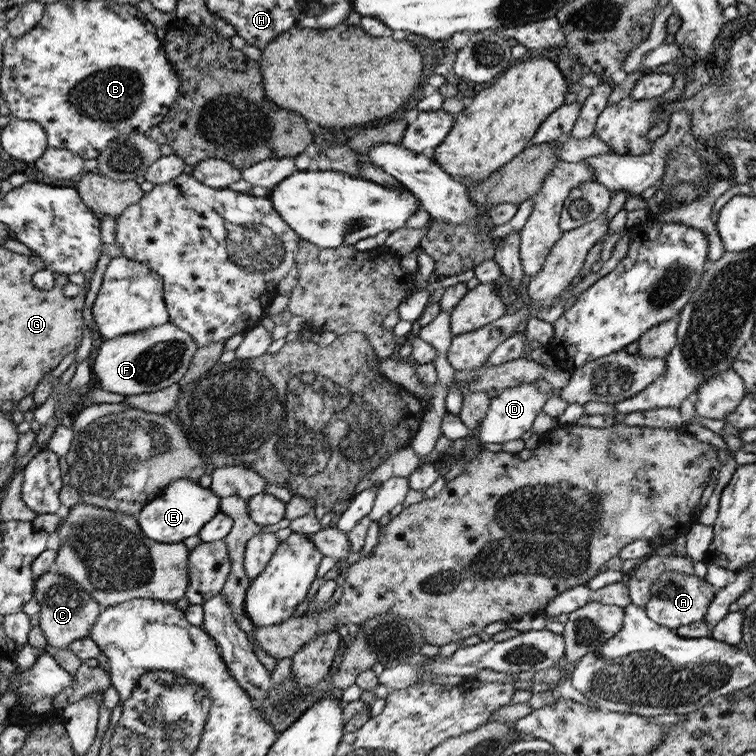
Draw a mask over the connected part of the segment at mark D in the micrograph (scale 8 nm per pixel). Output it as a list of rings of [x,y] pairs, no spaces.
[[[533,383],[516,385],[498,392],[498,396],[491,398],[490,406],[486,411],[484,420],[478,425],[478,436],[483,443],[493,442],[494,444],[504,444],[510,440],[518,440],[524,432],[531,429],[536,416],[542,412],[544,404],[548,398],[552,398],[554,392],[548,393],[540,391]]]

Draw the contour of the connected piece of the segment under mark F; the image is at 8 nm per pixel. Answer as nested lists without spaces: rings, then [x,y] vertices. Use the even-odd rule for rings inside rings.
[[[169,320],[158,327],[101,340],[91,362],[93,376],[108,392],[125,396],[156,392],[178,383],[187,374],[199,347],[190,333]]]

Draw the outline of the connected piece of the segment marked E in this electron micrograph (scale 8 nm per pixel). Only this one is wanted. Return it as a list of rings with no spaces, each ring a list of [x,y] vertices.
[[[180,478],[168,484],[160,496],[156,496],[142,511],[136,514],[139,528],[151,540],[160,543],[183,543],[191,536],[197,536],[200,530],[216,514],[221,513],[220,495],[210,487],[202,487],[197,481]]]

